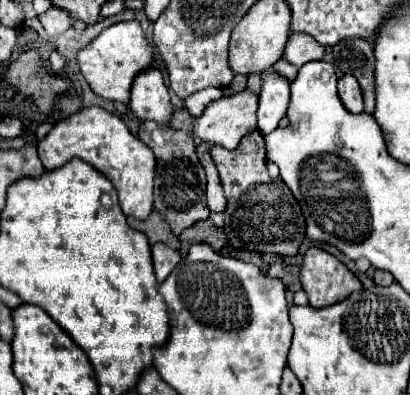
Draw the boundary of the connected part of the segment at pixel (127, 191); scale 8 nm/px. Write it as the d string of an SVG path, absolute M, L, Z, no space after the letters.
M99 106L81 108L81 112L75 112L67 118L63 118L61 122L57 122L53 126L53 130L43 140L39 140L37 152L39 152L39 158L45 166L45 170L61 168L71 158L81 158L81 160L89 162L103 176L107 176L113 182L113 186L119 194L119 202L123 202L121 210L125 216L145 220L151 214L155 156L153 156L151 148L147 148L139 138L135 138L129 132L129 128L125 126L125 122L119 116L107 112Z

